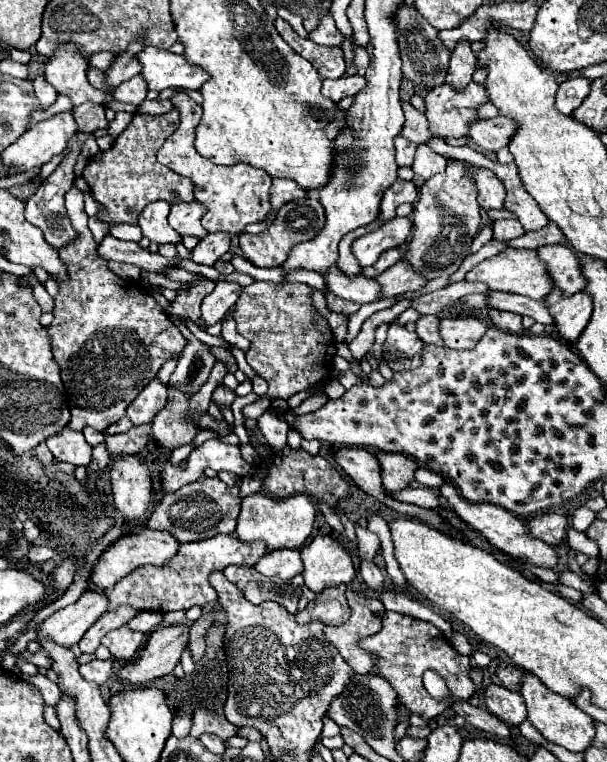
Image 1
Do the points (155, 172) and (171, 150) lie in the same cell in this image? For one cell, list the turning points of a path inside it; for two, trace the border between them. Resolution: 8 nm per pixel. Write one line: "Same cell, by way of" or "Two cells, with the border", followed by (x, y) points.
Two cells, with the border (179, 124), (178, 128), (164, 141), (162, 147), (158, 149), (157, 160), (162, 165), (168, 167), (168, 169), (172, 169), (172, 171), (186, 177)

